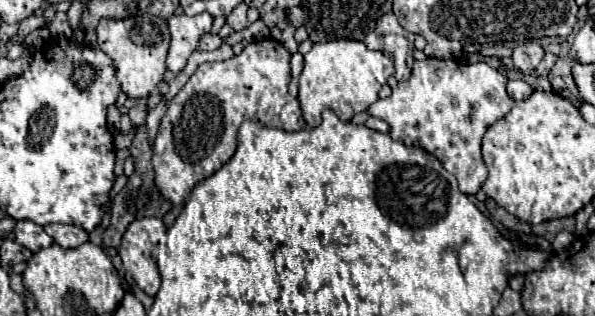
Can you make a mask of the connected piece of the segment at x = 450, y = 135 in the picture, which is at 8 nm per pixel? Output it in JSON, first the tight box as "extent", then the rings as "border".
{"extent":[367,59,513,195],"border":[[[453,59],[415,61],[409,81],[399,83],[391,97],[375,101],[367,113],[389,123],[389,135],[405,145],[423,147],[451,171],[465,195],[475,195],[487,179],[481,159],[481,137],[487,127],[509,113],[513,99],[505,91],[507,79],[487,63],[473,65]]]}

